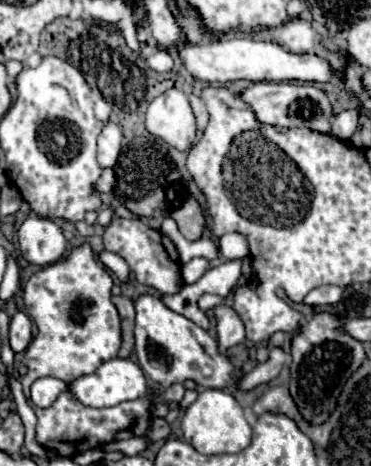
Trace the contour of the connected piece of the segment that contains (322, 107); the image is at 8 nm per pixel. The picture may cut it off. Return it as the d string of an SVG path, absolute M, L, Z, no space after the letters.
M252 83L238 93L242 101L246 101L256 119L264 125L278 127L310 127L320 133L330 133L330 117L332 109L324 95L324 91L312 85L292 85L292 83Z

